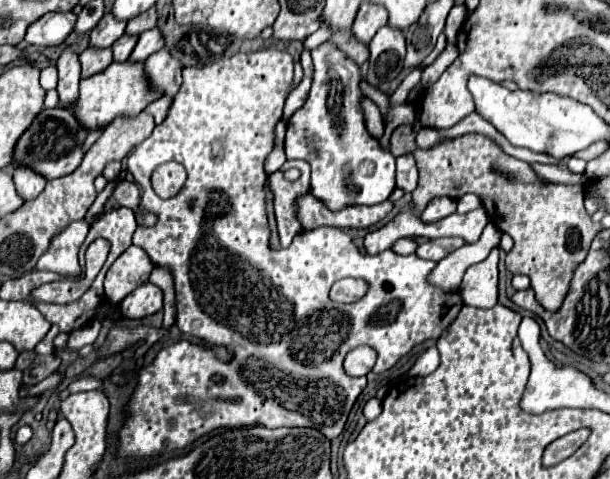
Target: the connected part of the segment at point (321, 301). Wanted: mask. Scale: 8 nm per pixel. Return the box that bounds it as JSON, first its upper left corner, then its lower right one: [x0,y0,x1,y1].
[117,47,463,463]

